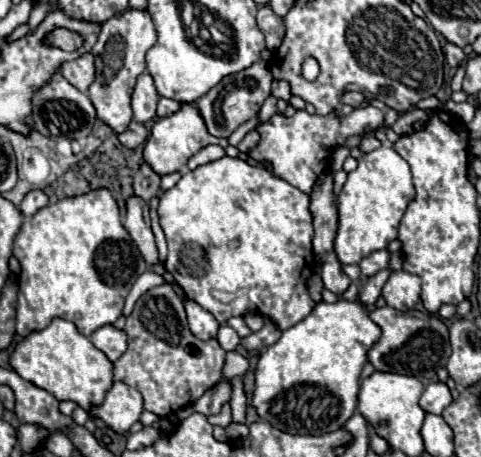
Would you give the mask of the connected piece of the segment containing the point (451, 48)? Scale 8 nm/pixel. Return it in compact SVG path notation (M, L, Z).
M446 44L444 46L444 52L446 52L446 60L448 60L448 64L452 66L452 68L458 68L462 62L464 62L464 52L462 52L462 48L458 48L458 46L454 46L454 44Z

